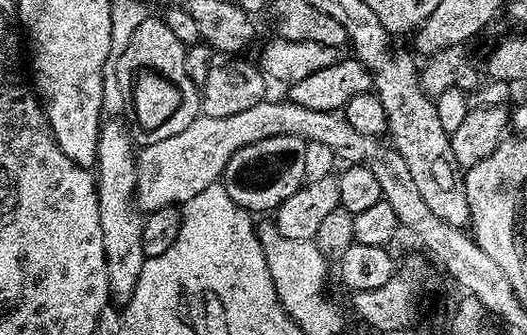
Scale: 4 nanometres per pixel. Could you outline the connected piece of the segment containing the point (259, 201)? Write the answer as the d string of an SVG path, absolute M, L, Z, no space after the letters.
M281 135L266 139L262 145L263 147L254 143L246 145L244 149L236 149L236 153L232 153L232 157L228 157L228 165L222 171L220 182L224 189L228 189L228 197L232 197L232 201L236 201L236 205L240 205L244 210L251 213L259 213L258 211L274 213L277 212L281 203L288 201L288 197L292 197L292 193L296 193L306 181L304 149L307 142L295 135Z

